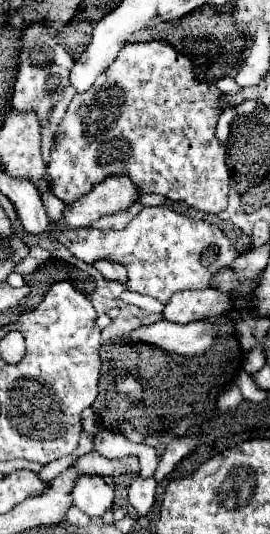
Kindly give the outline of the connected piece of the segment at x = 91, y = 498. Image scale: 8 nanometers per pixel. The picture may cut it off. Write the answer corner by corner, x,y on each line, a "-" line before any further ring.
82,476
74,482
72,502
88,516
102,516
114,502
114,492
102,476

